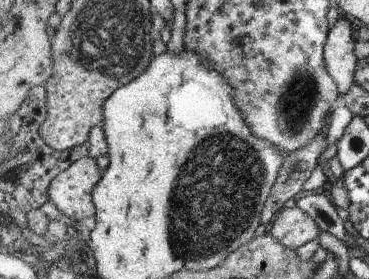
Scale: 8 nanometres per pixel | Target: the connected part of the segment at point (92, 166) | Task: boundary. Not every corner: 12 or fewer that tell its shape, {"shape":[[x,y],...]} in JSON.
{"shape":[[90,154],[55,178],[50,200],[77,223],[98,213]]}

